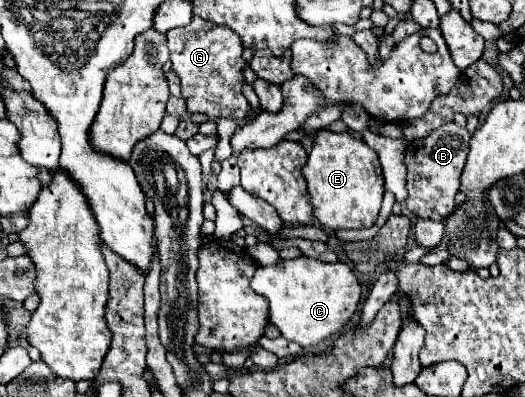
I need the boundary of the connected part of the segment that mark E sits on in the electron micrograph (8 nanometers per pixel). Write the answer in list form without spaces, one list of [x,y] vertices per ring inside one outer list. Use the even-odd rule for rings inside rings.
[[[320,129],[314,135],[312,151],[308,153],[302,175],[308,181],[308,193],[316,209],[314,215],[322,227],[366,229],[374,225],[384,195],[384,177],[376,151],[370,149],[362,139],[356,139],[350,133]]]

